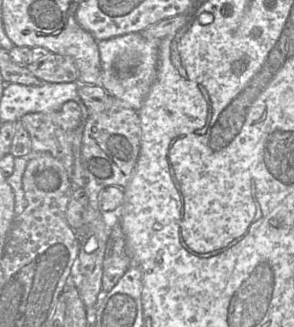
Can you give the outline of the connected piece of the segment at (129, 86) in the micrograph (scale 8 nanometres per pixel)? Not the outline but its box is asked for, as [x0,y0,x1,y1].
[97,32,161,111]

